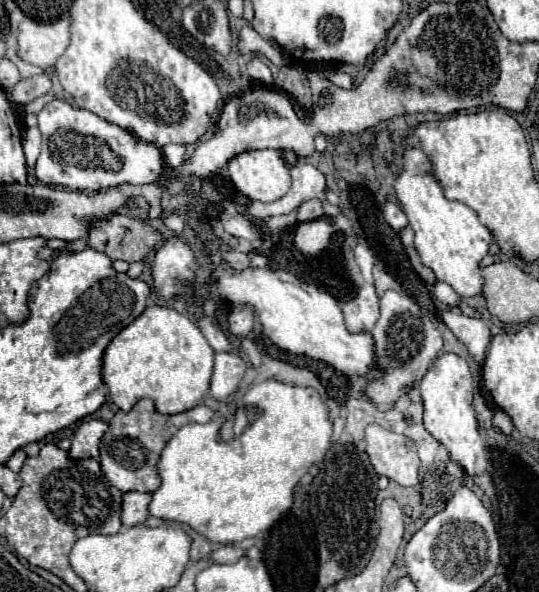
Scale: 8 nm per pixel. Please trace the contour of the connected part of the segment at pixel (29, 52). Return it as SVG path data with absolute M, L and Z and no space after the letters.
M25 18L21 24L19 24L19 30L17 30L17 56L23 60L23 62L29 62L29 64L35 64L35 66L41 66L41 68L51 68L57 58L65 52L69 44L69 18L61 18L53 24L39 24L35 20L29 20Z

